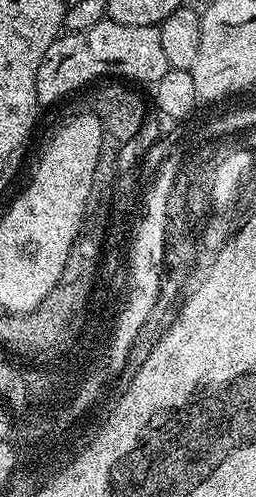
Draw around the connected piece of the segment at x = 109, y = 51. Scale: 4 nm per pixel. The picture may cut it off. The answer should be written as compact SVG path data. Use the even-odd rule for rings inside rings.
M105 21L94 25L91 29L82 29L82 33L70 31L61 34L60 38L54 40L50 45L50 49L46 49L46 53L38 65L36 101L41 108L48 107L51 103L58 102L63 95L68 95L71 91L76 91L79 87L86 86L91 79L100 79L103 75L121 75L119 78L124 81L133 79L136 83L155 85L162 77L162 73L166 73L169 70L166 53L162 49L159 26L139 28Z

